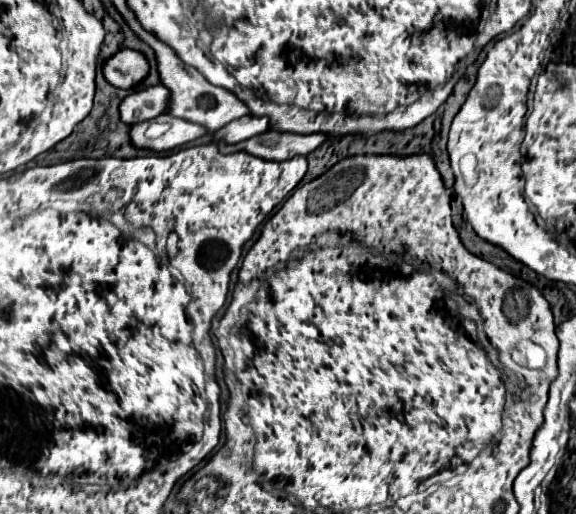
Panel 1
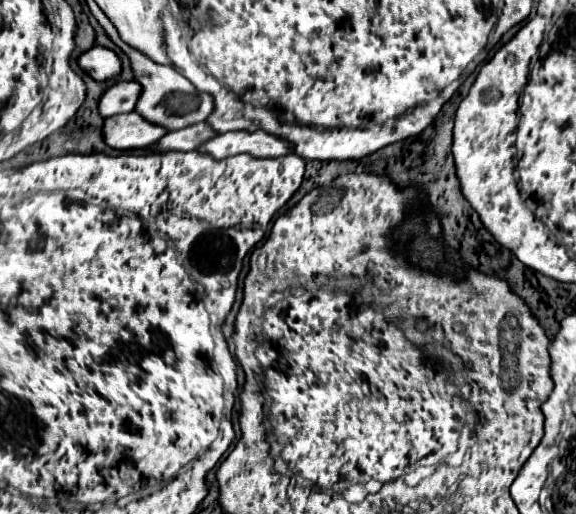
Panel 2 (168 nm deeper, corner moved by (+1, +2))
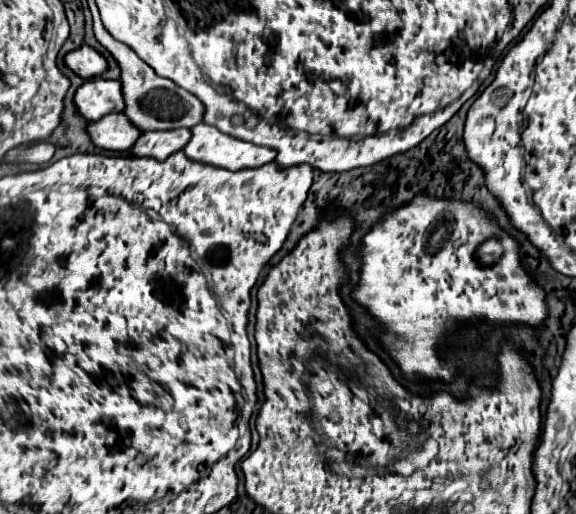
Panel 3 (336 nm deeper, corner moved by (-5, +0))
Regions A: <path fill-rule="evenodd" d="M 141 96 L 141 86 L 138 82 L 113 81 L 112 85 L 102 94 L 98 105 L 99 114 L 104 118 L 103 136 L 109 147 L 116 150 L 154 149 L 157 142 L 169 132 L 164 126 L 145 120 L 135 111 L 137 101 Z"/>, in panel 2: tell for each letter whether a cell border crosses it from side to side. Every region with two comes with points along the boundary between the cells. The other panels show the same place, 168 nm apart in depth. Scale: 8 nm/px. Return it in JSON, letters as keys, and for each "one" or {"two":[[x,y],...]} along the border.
{"A":{"two":[[134,111],[117,113],[104,119]]}}

